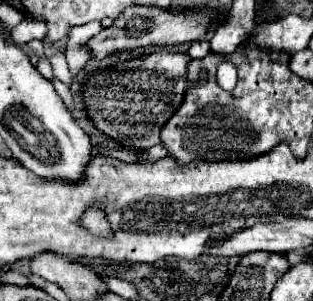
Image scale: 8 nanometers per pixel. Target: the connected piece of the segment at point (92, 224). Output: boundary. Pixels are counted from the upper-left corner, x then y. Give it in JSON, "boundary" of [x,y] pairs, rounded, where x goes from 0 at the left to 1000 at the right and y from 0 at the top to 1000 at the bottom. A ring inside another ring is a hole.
{"boundary":[[[278,694],[272,721],[259,728],[259,748],[272,748],[284,767],[297,767],[297,781],[355,781],[348,767],[348,741],[329,701],[316,694]]]}

